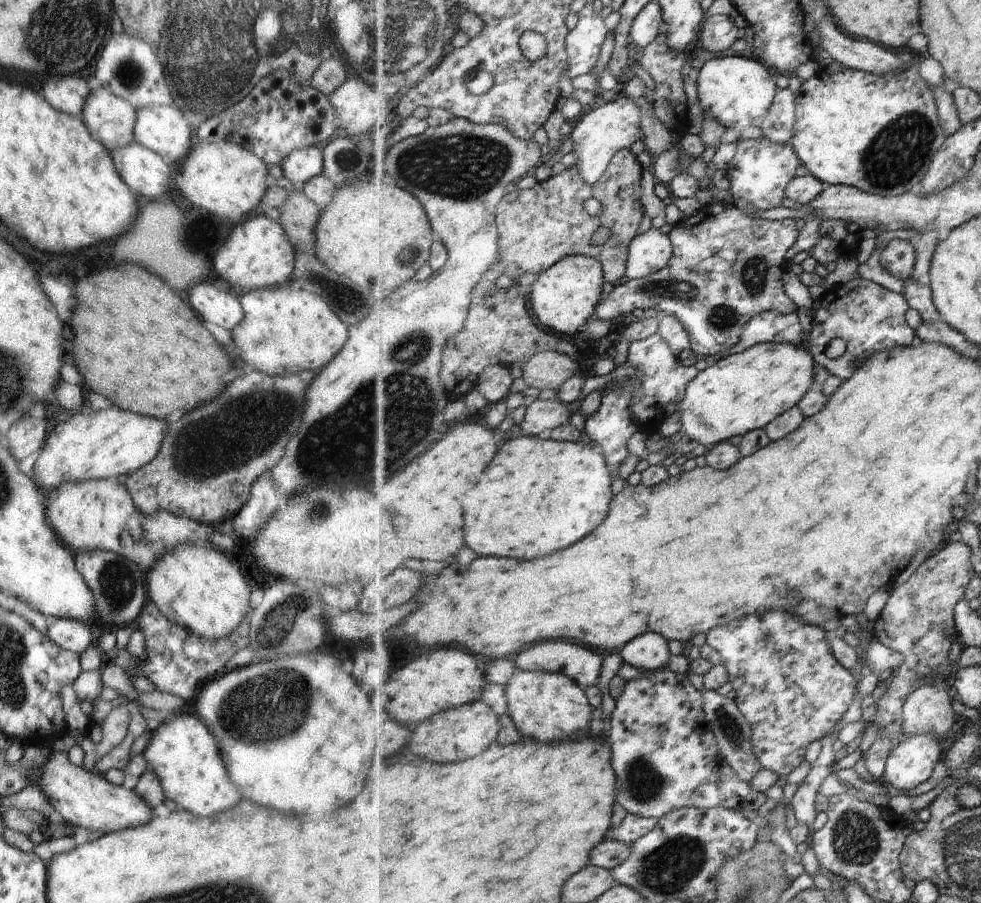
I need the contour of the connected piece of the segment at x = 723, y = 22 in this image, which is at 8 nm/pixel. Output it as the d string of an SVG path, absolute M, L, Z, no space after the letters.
M728 15L709 16L702 31L703 46L710 52L730 50L740 39L740 28Z

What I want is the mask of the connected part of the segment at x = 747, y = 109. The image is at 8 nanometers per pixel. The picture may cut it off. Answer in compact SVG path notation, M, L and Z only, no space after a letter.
M724 56L705 63L699 74L699 93L705 114L717 118L726 128L734 127L738 132L750 126L761 126L777 99L779 91L776 73L756 56Z

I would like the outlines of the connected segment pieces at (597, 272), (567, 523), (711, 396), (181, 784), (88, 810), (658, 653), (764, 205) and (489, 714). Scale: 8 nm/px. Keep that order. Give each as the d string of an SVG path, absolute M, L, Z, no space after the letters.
M572 255L543 272L530 286L531 306L548 330L558 332L559 335L574 336L597 314L598 305L605 296L606 281L605 269L599 260L586 255Z
M524 434L512 439L498 452L498 460L490 464L490 472L482 476L482 484L466 498L466 540L480 556L504 556L516 560L532 560L570 548L598 530L614 500L613 468L596 445L586 442L566 442L556 438L544 439Z
M760 343L744 352L717 359L689 384L686 398L678 408L683 424L681 433L704 446L714 446L734 436L745 437L749 432L765 429L779 416L799 406L812 391L818 369L813 353L792 343Z
M177 713L163 723L152 724L143 755L160 779L165 798L196 816L214 816L240 800L218 748L217 740L199 716Z
M53 751L49 759L44 763L40 777L34 783L41 786L45 796L53 804L53 810L60 812L66 822L72 824L73 827L82 826L86 830L98 831L105 835L123 828L140 826L152 820L152 808L148 806L148 803L141 796L138 796L133 790L124 788L122 785L116 786L108 782L100 772L89 771L84 767L70 763L66 751Z
M646 634L620 652L626 663L644 671L666 668L670 662L670 642L660 634Z
M768 138L741 140L735 157L726 169L732 181L734 198L742 198L760 210L784 206L787 188L798 176L803 160L792 144L783 145Z
M484 701L466 703L423 720L412 736L410 750L434 762L462 762L488 750L498 740L501 730L501 716L489 704Z

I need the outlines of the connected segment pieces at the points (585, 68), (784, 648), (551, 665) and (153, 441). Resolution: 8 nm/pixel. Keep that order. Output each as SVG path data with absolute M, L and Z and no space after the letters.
M594 3L586 4L579 15L580 21L567 40L567 49L571 56L569 66L571 78L602 69L600 52L608 38L605 17L594 10Z
M785 610L748 615L732 624L716 627L707 634L706 642L721 654L729 668L734 700L749 720L756 756L768 771L790 776L806 762L810 745L823 740L830 730L834 730L834 726L844 720L850 706L856 702L861 677L854 676L837 659L832 648L832 635L823 627Z
M542 642L522 652L516 662L525 671L562 673L573 677L584 688L601 683L605 658L592 648L568 642Z
M118 406L93 413L74 412L68 420L48 431L34 465L34 482L48 491L65 482L111 479L131 474L158 454L166 426L166 420L138 416L120 410Z

